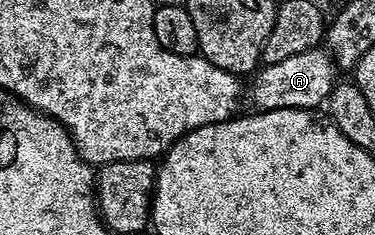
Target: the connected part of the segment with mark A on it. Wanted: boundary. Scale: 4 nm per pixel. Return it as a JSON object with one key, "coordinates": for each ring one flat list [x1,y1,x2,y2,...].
{"coordinates":[[318,47,311,51,303,51,299,55,291,55,291,59,283,59,283,63,265,65,252,74,253,82,247,85,247,101,254,110,266,109,311,109,317,105,324,106,329,100,334,85,339,81,339,70,332,53]]}

